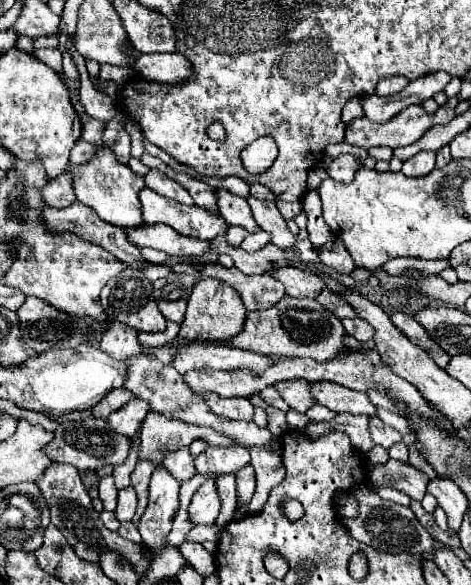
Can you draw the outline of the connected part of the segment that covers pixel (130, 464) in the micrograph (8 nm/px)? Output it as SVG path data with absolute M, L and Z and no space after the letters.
M133 438L133 440L135 440L135 446L133 446L133 452L129 452L129 456L127 456L127 462L125 462L123 466L117 466L117 468L113 470L115 486L117 486L119 490L123 490L123 488L127 488L127 486L129 486L131 472L133 472L135 464L137 464L137 446L139 446L139 438Z

